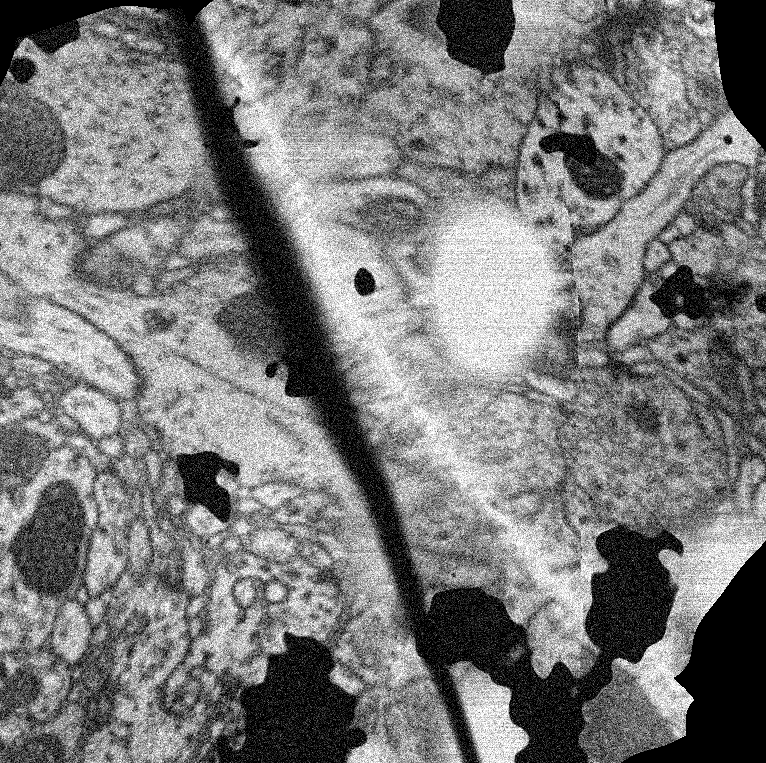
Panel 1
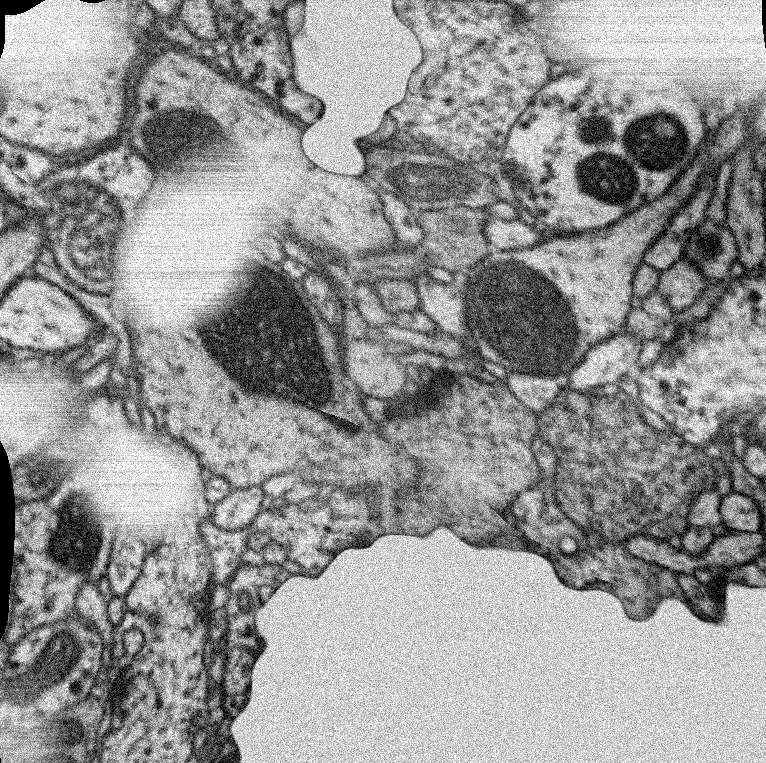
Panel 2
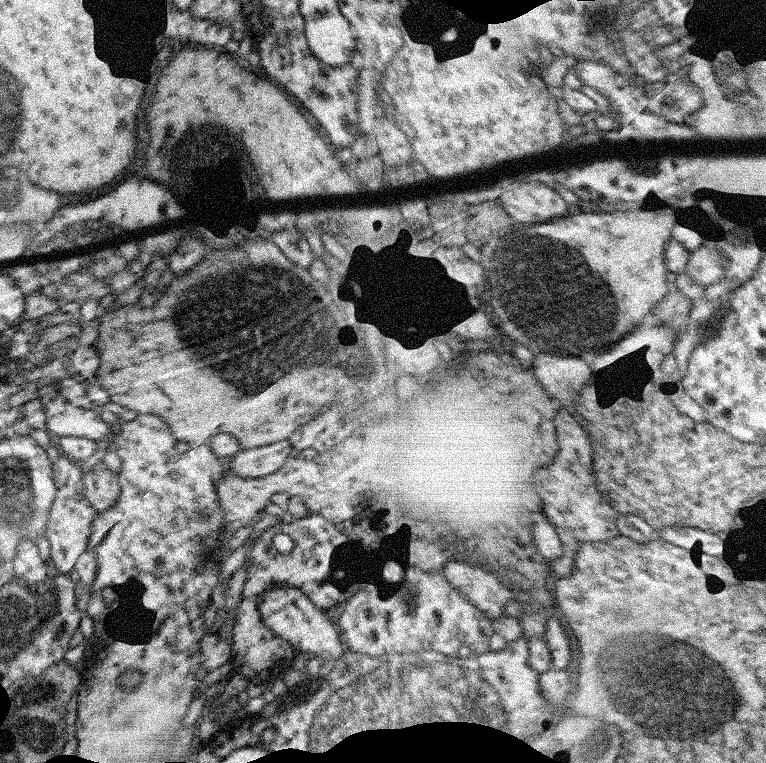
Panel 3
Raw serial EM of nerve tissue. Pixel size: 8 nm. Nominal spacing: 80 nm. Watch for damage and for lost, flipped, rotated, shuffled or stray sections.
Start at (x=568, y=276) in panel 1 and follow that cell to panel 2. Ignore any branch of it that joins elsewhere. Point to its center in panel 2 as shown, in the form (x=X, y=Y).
(x=515, y=234)

